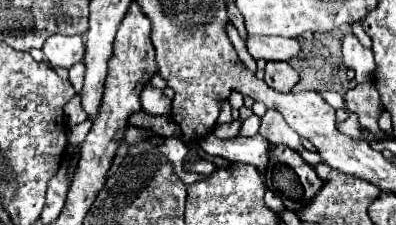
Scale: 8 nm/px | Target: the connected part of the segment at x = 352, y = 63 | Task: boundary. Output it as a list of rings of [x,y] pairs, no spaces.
[[[352,31],[344,33],[342,57],[344,57],[344,65],[356,73],[358,83],[364,83],[364,81],[372,79],[374,67],[376,67],[374,55],[372,55],[370,49],[360,45],[360,41],[356,39],[356,35]]]

